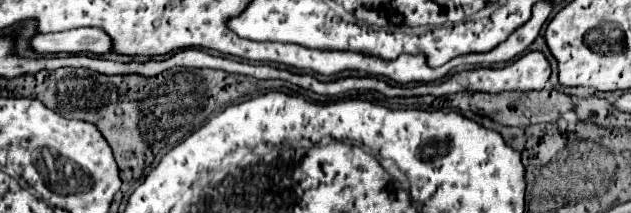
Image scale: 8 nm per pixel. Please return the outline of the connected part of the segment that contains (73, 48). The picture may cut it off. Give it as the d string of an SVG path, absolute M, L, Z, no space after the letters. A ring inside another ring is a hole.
M69 29L61 33L37 33L31 39L31 49L39 55L77 55L77 53L109 53L109 35L101 29Z

